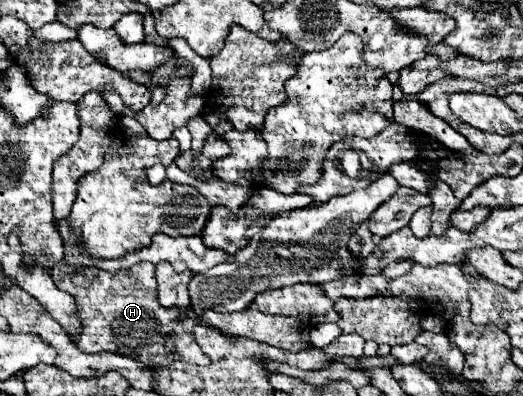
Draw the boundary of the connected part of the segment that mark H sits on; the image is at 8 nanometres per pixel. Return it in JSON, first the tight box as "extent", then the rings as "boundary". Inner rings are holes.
{"extent":[75,263,209,367],"boundary":[[[139,263],[135,267],[129,269],[119,269],[115,273],[103,271],[103,269],[95,269],[95,275],[91,279],[87,279],[91,285],[91,293],[89,297],[99,297],[99,311],[95,309],[81,309],[79,305],[79,319],[83,321],[83,333],[79,337],[79,341],[75,341],[77,349],[81,349],[83,353],[119,353],[119,355],[127,355],[133,357],[149,367],[167,367],[171,365],[171,361],[187,361],[187,363],[195,363],[195,365],[209,365],[209,357],[201,351],[201,347],[197,345],[195,337],[193,337],[193,327],[197,325],[197,321],[189,315],[181,315],[179,309],[175,307],[161,307],[157,301],[157,281],[155,281],[155,265],[151,263]],[[167,337],[177,337],[177,353],[169,355],[165,351],[165,339]]]}

